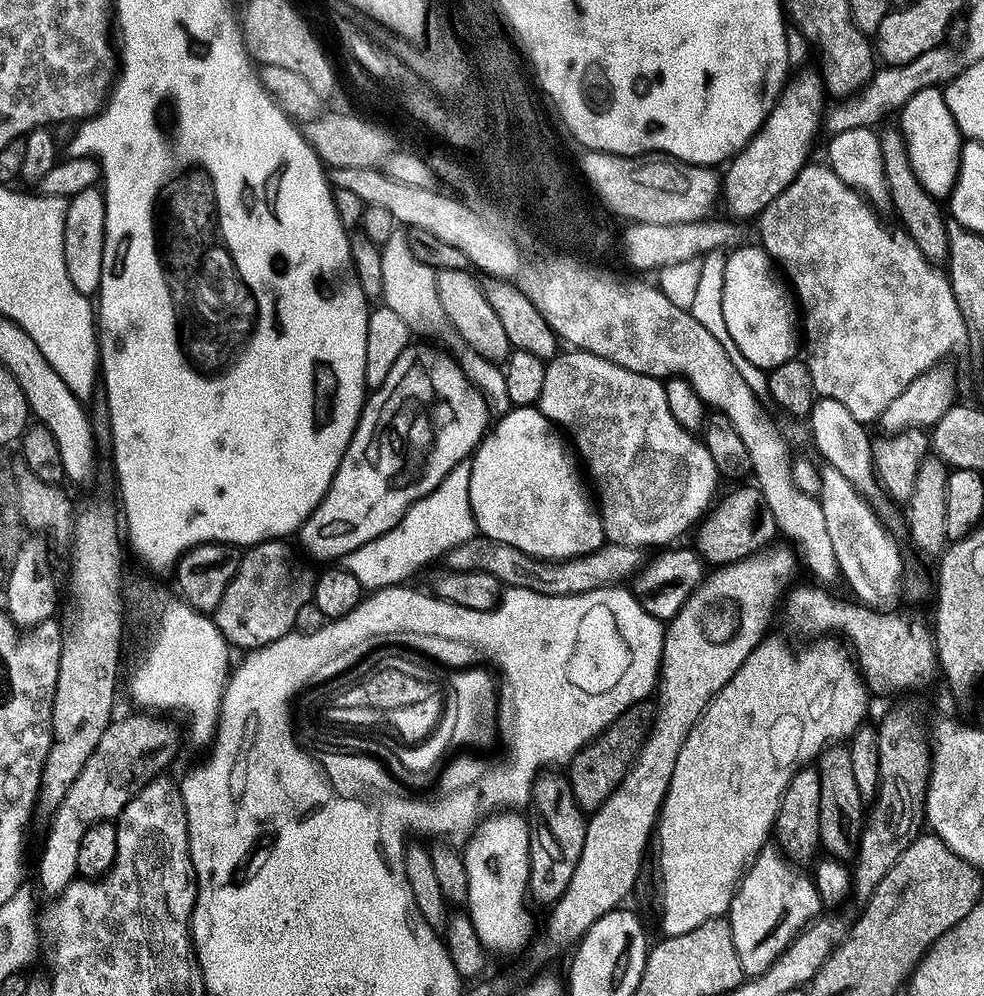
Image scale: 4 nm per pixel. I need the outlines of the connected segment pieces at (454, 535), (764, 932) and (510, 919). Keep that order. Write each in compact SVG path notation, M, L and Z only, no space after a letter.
M468 462L454 466L454 470L450 470L450 474L446 474L426 498L408 507L398 526L386 530L386 534L374 538L374 542L366 542L366 546L358 546L358 550L346 554L342 567L350 570L365 590L394 588L411 581L408 579L415 572L422 571L439 556L440 559L447 557L454 546L462 546L462 542L477 535L476 519L470 506L471 469Z
M766 846L762 849L741 876L732 906L726 913L732 941L745 973L766 971L768 965L805 929L800 924L794 924L794 906L786 906L788 872L784 868L785 863L790 870L797 868L779 847Z
M519 811L497 812L476 824L463 849L469 879L466 915L485 949L516 948L528 936L524 896L526 900L529 827L529 821Z

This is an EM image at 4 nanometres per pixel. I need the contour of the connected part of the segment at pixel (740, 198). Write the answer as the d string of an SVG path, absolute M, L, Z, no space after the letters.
M812 72L800 74L796 78L794 76L785 85L776 100L776 104L770 110L766 122L762 122L762 126L756 131L754 138L750 138L747 146L727 161L728 173L725 171L722 176L722 208L724 204L725 210L729 212L729 214L727 213L729 217L740 222L745 222L744 220L750 219L751 216L752 219L759 217L764 208L770 206L770 202L774 202L774 198L778 198L778 194L782 194L782 190L786 190L786 186L790 186L790 182L794 182L796 175L809 163L808 151L811 150L816 135L822 132L822 121L826 106L826 103L824 104L826 93L823 87L823 79L819 73Z

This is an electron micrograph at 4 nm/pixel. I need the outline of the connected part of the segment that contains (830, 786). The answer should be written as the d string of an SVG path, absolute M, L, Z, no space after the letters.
M837 742L825 748L818 757L818 771L822 782L822 794L818 798L820 848L835 860L851 861L856 855L860 833L866 827L866 801L858 794L848 747Z

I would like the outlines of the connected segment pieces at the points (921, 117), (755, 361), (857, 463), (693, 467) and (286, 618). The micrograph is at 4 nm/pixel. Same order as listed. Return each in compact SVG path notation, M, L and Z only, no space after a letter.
M939 87L916 92L901 108L898 117L898 124L907 144L907 156L923 189L937 200L947 199L956 184L964 138L950 114L944 92Z
M759 246L744 247L733 247L726 256L722 314L734 346L742 350L752 367L773 370L797 355L798 304L772 257Z
M820 398L815 401L810 413L812 420L812 440L820 451L825 465L833 467L847 479L852 487L865 498L872 498L878 492L877 473L873 467L873 441L868 441L869 429L861 424L834 398Z
M564 351L547 363L538 407L546 419L570 437L594 485L607 543L647 550L651 544L668 546L679 541L676 539L688 527L691 529L713 503L718 473L710 450L703 439L674 422L670 406L666 406L666 390L657 377L631 372L589 352Z
M283 539L267 540L251 545L241 555L238 570L214 613L218 630L233 649L264 648L282 638L297 627L300 611L312 604L317 573L312 572L313 565L307 559L300 560L301 553L293 548Z

